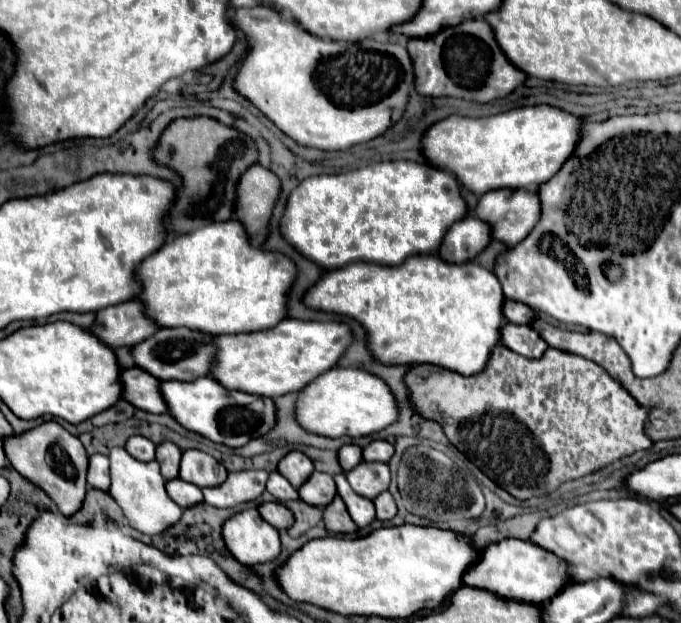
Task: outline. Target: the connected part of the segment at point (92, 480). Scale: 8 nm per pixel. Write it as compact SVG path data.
M93 455L89 459L87 483L89 483L89 487L99 489L99 491L107 491L109 489L109 457Z

